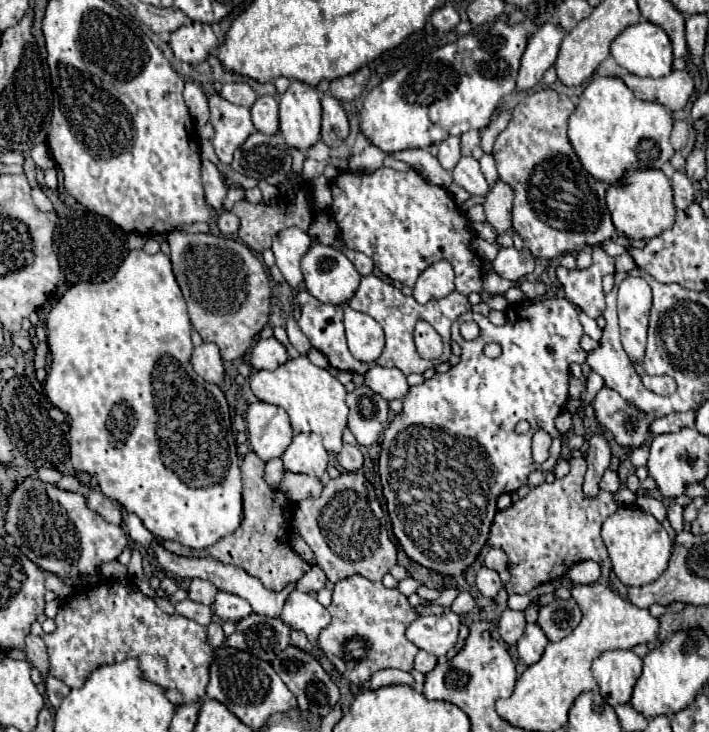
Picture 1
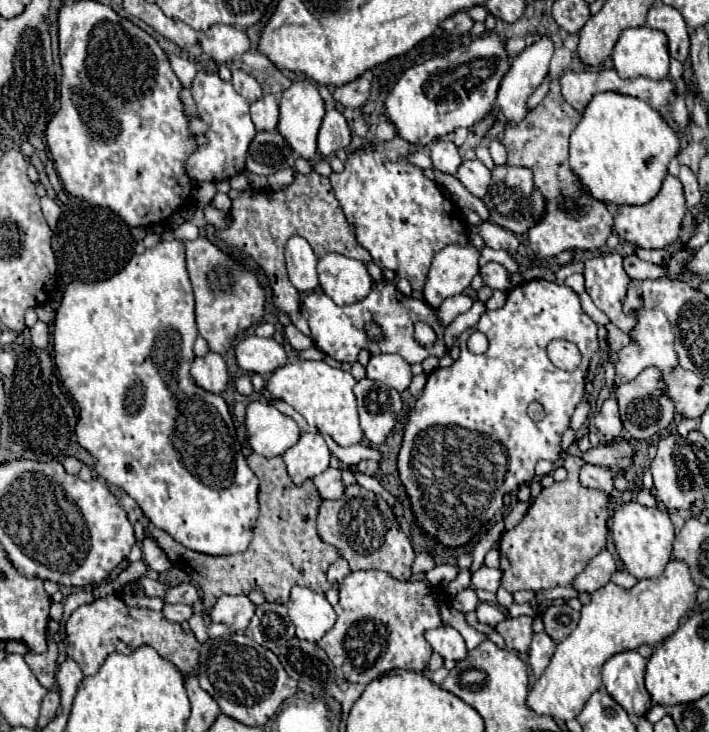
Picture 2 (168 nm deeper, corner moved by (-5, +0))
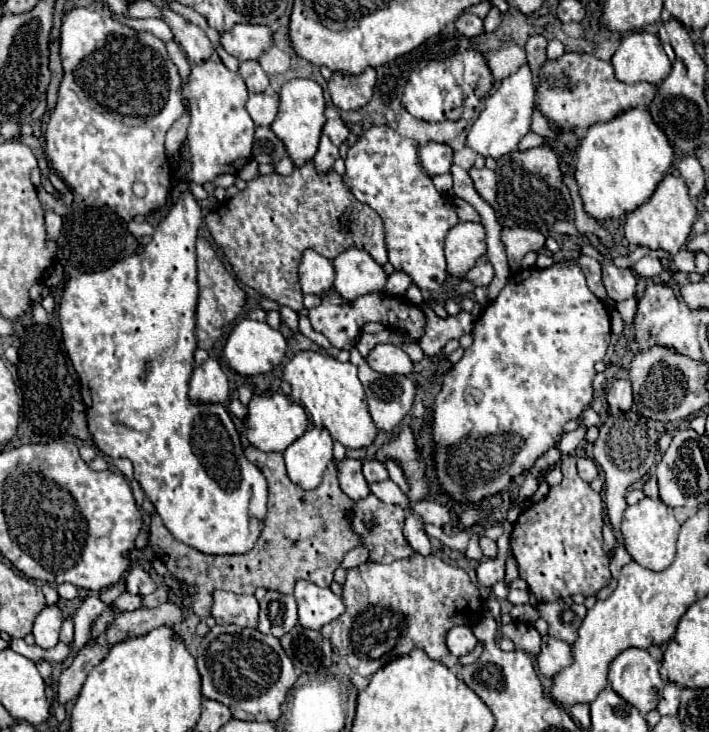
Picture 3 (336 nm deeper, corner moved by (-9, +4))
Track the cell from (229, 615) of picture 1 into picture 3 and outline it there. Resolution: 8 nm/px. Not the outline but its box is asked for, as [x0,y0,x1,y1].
[211,591,259,627]

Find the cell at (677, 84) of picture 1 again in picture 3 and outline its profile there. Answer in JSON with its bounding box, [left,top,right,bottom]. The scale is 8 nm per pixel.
[535,53,655,131]

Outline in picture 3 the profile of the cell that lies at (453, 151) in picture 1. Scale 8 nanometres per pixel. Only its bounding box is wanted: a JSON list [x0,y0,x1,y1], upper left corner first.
[419,143,453,177]

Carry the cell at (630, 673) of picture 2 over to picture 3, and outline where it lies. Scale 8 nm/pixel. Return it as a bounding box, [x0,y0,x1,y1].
[609,649,665,715]

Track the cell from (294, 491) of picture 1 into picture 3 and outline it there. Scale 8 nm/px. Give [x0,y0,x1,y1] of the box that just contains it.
[339,459,371,501]

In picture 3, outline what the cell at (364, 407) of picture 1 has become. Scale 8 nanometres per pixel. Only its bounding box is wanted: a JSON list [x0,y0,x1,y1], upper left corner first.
[351,346,415,431]

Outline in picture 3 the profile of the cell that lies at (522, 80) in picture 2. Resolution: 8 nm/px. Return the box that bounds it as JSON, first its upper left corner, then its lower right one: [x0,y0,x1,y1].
[465,65,535,159]

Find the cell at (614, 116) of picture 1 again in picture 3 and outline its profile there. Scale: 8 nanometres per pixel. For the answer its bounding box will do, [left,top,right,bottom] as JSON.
[575,109,671,221]

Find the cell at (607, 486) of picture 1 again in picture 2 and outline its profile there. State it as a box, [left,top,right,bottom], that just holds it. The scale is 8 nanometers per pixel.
[579,465,613,493]

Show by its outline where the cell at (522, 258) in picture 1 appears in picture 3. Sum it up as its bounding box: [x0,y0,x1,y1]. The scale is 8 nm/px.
[463,255,493,287]

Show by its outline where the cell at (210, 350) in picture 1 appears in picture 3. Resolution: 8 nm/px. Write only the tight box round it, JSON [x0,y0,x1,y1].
[189,359,229,403]

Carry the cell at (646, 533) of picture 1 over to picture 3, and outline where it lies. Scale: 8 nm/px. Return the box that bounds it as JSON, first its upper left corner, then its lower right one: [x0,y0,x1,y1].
[621,497,681,571]

